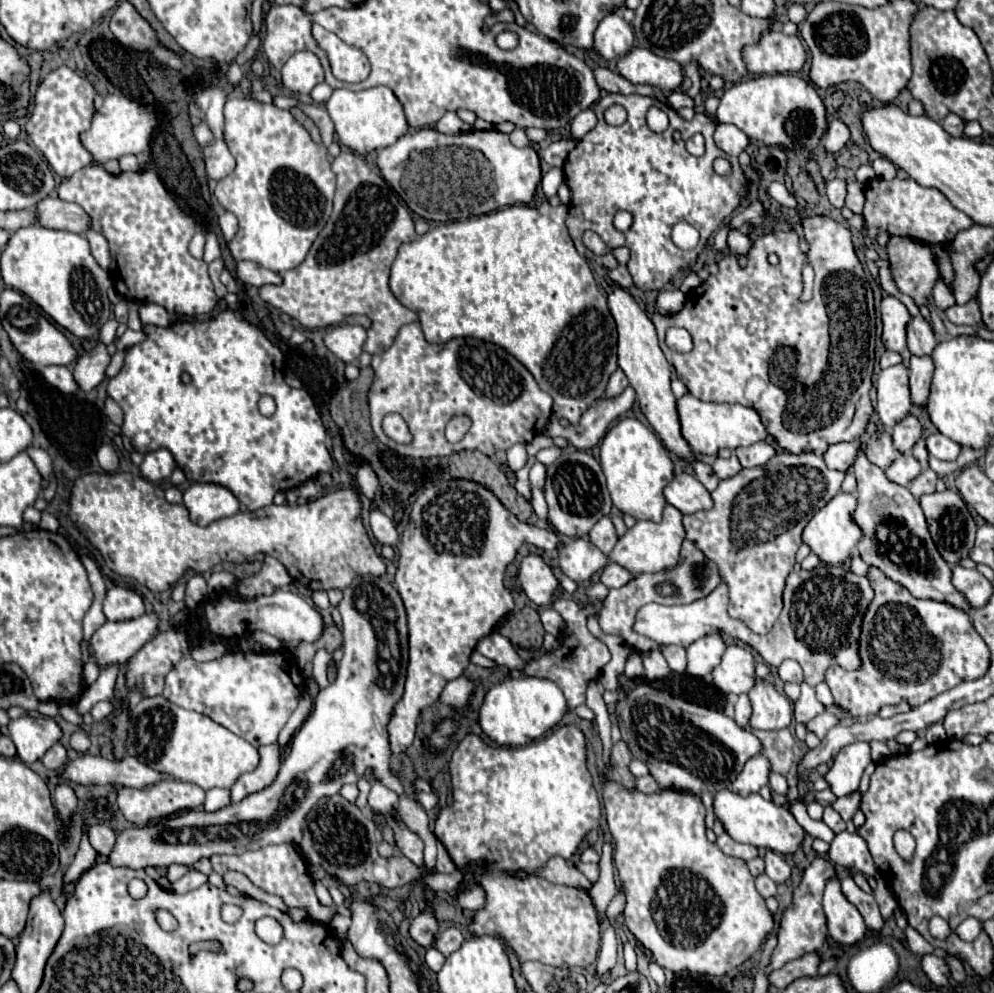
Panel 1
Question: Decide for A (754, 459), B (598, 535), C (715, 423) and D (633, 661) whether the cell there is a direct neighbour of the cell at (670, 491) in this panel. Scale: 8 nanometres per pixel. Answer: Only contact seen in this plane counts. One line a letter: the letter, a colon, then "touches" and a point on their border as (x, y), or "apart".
A: apart
B: apart
C: apart
D: apart

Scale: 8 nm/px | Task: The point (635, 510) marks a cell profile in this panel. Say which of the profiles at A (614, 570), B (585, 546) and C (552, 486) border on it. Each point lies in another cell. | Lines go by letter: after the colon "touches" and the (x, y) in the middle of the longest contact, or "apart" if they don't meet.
A: apart
B: apart
C: touches (605, 482)

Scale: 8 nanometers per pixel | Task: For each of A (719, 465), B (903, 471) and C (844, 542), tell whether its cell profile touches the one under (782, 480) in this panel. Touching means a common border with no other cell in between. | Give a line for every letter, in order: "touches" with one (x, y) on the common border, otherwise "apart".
A: touches (732, 476)
B: apart
C: touches (814, 514)

